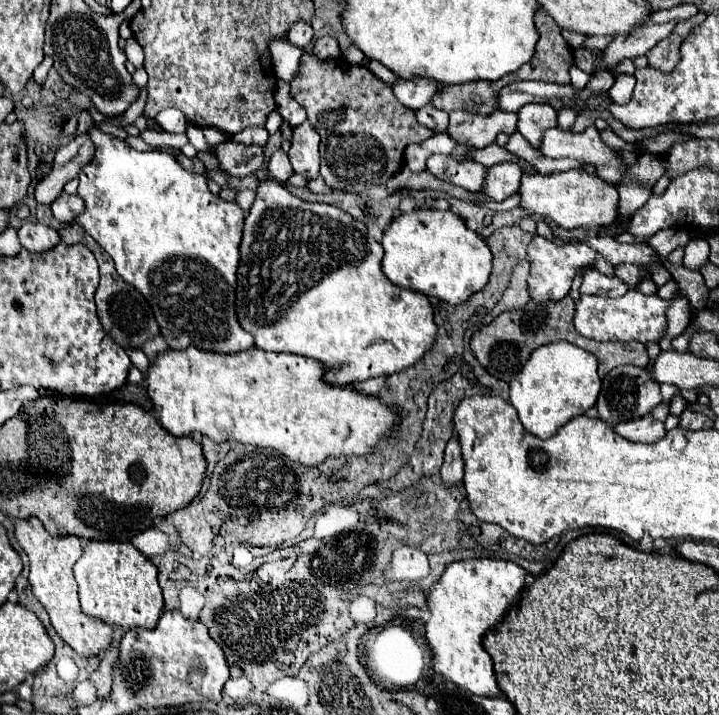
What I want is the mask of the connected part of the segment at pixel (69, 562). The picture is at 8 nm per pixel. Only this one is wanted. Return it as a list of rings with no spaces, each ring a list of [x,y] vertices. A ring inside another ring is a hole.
[[[36,517],[26,519],[26,521],[16,521],[16,539],[30,559],[28,581],[32,585],[32,593],[40,599],[40,603],[48,611],[52,627],[56,629],[60,639],[66,641],[82,657],[98,657],[98,655],[106,653],[106,649],[110,649],[110,645],[112,645],[114,631],[104,621],[98,621],[98,619],[82,613],[80,599],[78,599],[78,585],[72,575],[72,567],[82,555],[80,539],[74,535],[52,537],[44,529],[42,521]]]

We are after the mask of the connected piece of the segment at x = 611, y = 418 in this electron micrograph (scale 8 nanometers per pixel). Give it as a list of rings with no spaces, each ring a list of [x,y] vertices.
[[[628,365],[628,367],[612,369],[602,379],[602,391],[600,391],[596,407],[598,407],[598,415],[602,421],[618,425],[618,423],[626,423],[626,421],[634,421],[634,419],[640,419],[644,415],[650,415],[652,409],[658,407],[660,403],[662,403],[660,383],[656,383],[650,377],[650,367],[638,369],[634,365]]]

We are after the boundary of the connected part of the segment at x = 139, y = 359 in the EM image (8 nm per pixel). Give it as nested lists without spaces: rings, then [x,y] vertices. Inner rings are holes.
[[[130,349],[128,351],[128,355],[130,355],[130,361],[132,361],[132,365],[134,367],[138,367],[140,371],[142,371],[142,375],[146,377],[146,373],[148,373],[148,367],[150,367],[150,363],[148,363],[148,357],[140,351],[140,349]]]

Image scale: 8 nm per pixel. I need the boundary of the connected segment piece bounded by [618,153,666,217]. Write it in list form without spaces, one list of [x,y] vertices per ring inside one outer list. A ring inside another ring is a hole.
[[[644,153],[638,163],[628,167],[626,179],[618,185],[620,189],[620,211],[630,217],[638,207],[642,207],[652,195],[652,185],[666,173],[664,161],[654,153]]]

